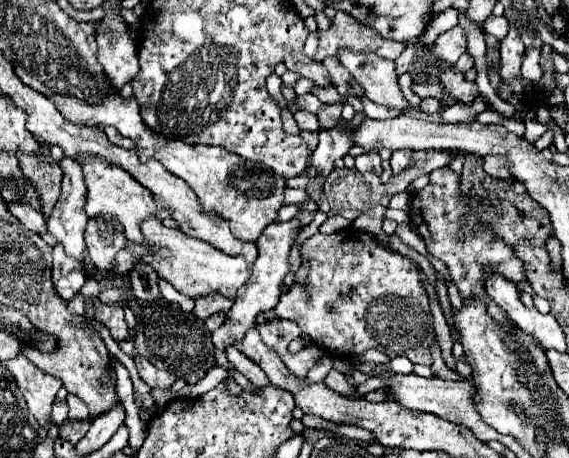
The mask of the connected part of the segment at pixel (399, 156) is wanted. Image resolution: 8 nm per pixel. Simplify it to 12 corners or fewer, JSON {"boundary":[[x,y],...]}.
{"boundary":[[410,149],[394,151],[390,169],[394,175],[402,173],[412,159]]}

